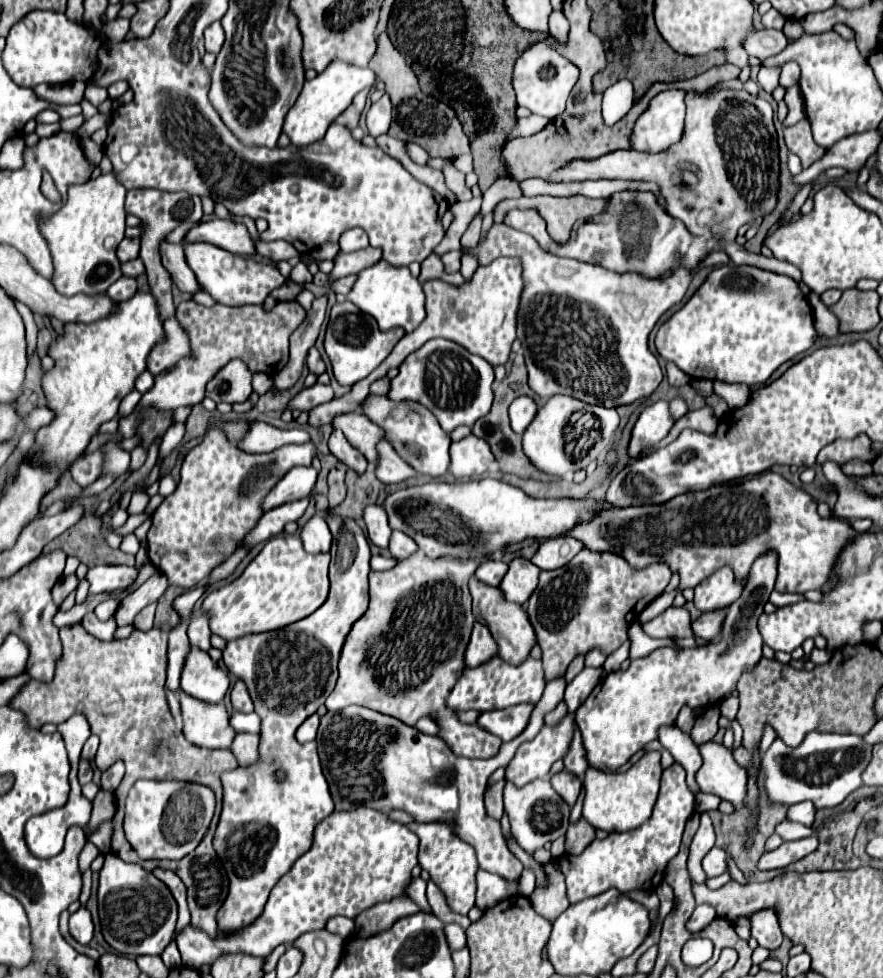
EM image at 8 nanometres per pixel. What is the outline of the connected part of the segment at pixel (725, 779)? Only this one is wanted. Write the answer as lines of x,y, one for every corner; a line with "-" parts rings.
709,740
699,746
699,754
703,758
701,768
695,772
699,788
729,800
737,810
743,810
743,800
747,794
747,772
733,760
731,750
715,740

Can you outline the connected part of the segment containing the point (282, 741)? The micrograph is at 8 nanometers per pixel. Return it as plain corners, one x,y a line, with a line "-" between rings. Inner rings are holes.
335,516
327,518
329,530
333,534
333,542
337,542
337,570
329,570
331,592
327,604
313,612
311,616
289,624
287,628
279,628
275,632
261,632
243,638
235,638
227,642
223,650
223,660
229,672
233,672
239,680
247,684
249,696
253,700
255,712
261,718
259,732
259,760
253,766
239,766
235,770
227,770
221,774
223,784
223,810
213,836
213,848
227,872
229,892
219,908
217,926
219,932
235,932
253,924
269,898
269,892
277,884
277,880
289,872
293,862
303,856
313,842
315,826
333,812
333,800
329,794
327,780
321,772
319,756
315,748
305,748
295,740
295,730
303,724
303,720
317,712
321,704
325,704
327,696
335,688
337,682
337,660
351,630
351,624
363,616
367,610
367,574
369,574
369,542
363,530
353,520
341,520
-
277,772
283,772
283,780
277,778

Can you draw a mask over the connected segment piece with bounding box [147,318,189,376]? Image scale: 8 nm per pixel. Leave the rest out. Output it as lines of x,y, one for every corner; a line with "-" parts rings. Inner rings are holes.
175,318
165,320
165,332
167,340
163,340
163,344
155,344
155,350
151,350
151,356
147,356
147,370
153,376
175,366
179,358
189,354
187,334

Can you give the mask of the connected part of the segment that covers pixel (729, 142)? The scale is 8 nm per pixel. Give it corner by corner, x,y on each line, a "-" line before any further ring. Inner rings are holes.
717,84
711,86
707,92
691,92
691,90
685,92
685,104
687,104
687,114
685,114
683,136
671,148
657,154
615,150
595,160
581,160
581,158
571,160
571,164
565,164
563,168
555,170
547,178
547,182
601,180
601,178
653,182
659,186
659,198
665,200
667,212
683,220
683,224
689,228
693,236
707,236
707,232
715,232
715,228
723,228
723,236
727,236
727,244
723,244
721,250
727,252
733,264
737,266
749,264
763,270
771,270
773,266
769,264
769,258
747,252
743,246
737,246
735,242
737,230
738,235
743,236
752,225
762,223
763,217
759,216
771,214
777,206
779,146
777,146
777,132
773,126
771,104
759,96
751,96
747,90
739,90
739,92
729,88
719,90
-
729,154
735,154
733,158
735,182
729,176
729,168
725,160
725,156

